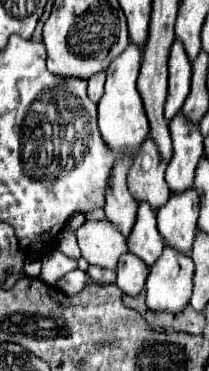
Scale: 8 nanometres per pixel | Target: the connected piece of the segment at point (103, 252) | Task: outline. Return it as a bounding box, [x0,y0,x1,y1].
[76,221,128,269]

